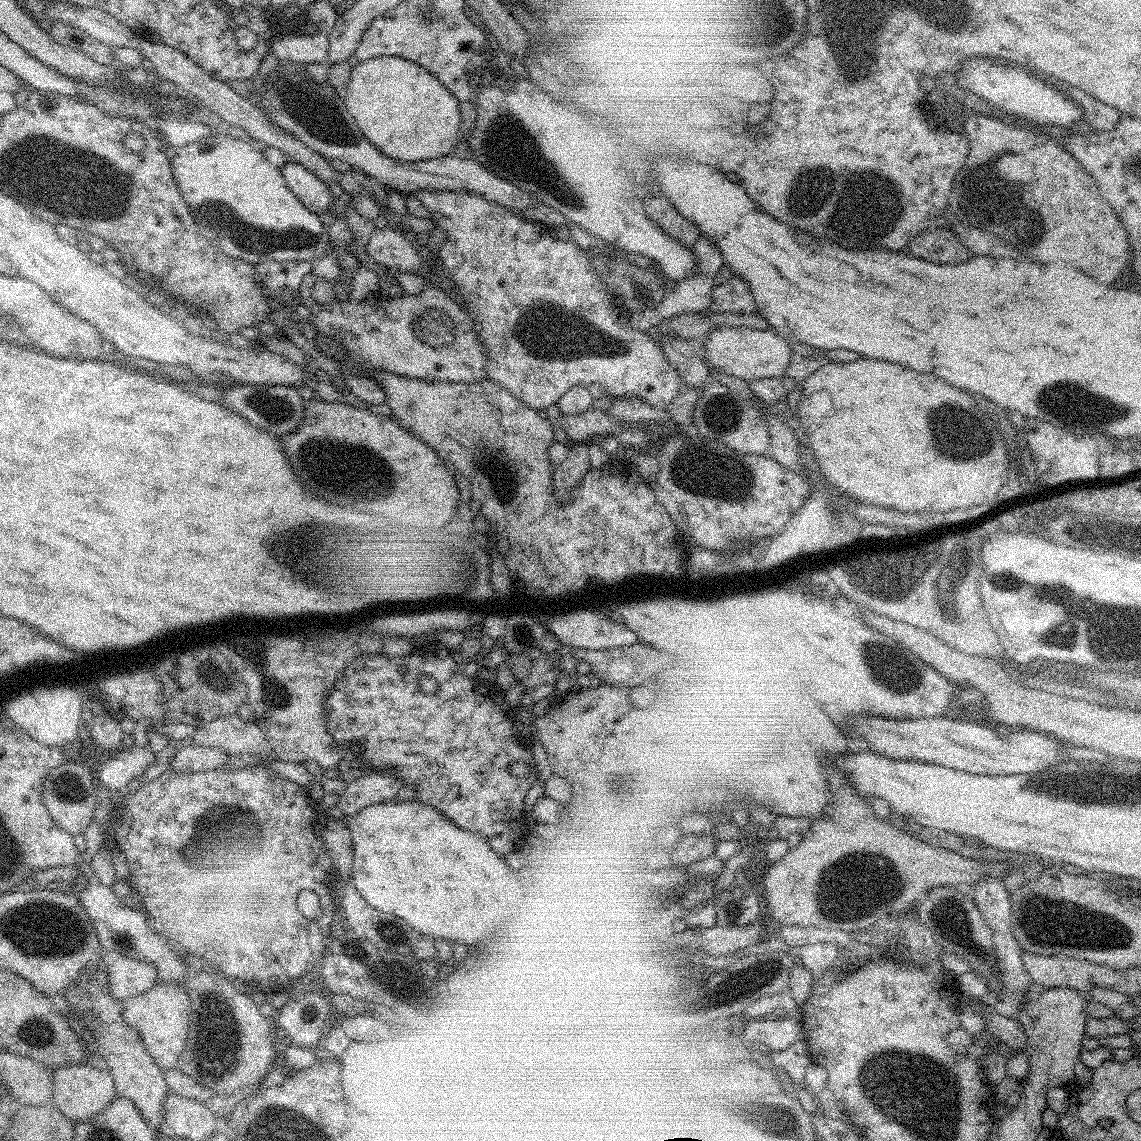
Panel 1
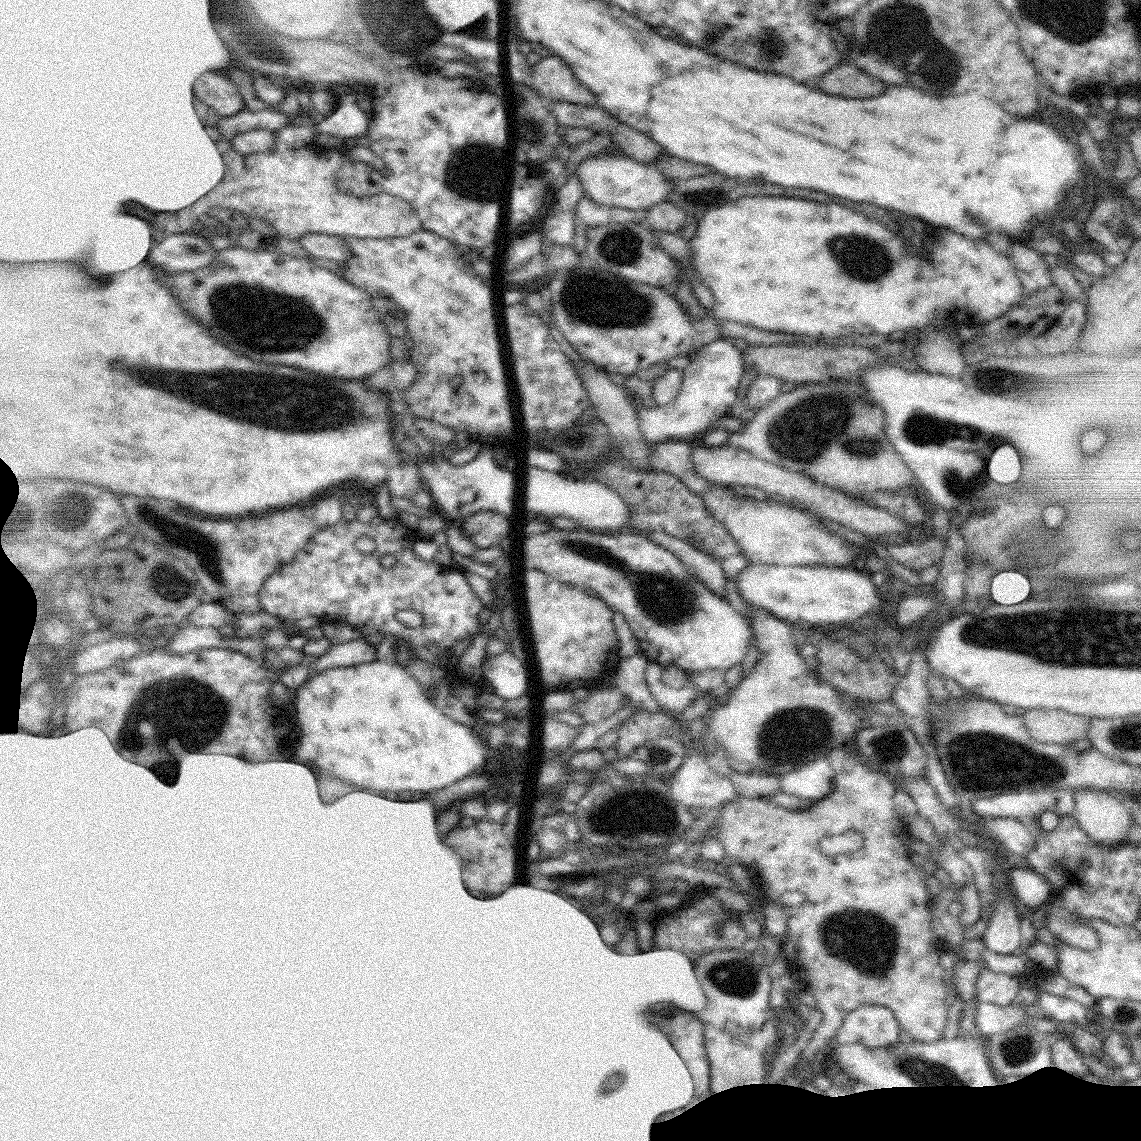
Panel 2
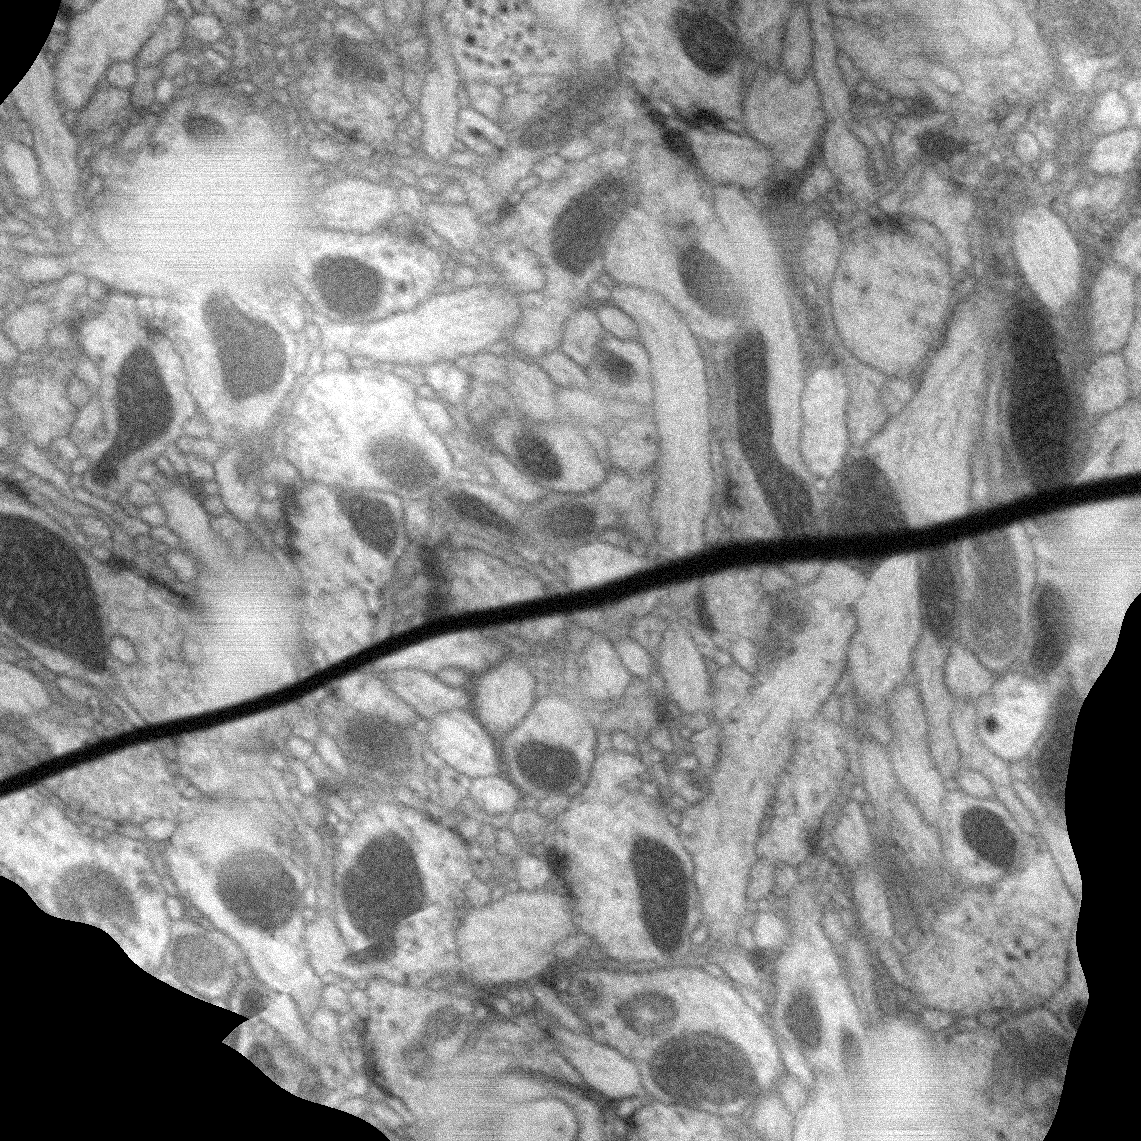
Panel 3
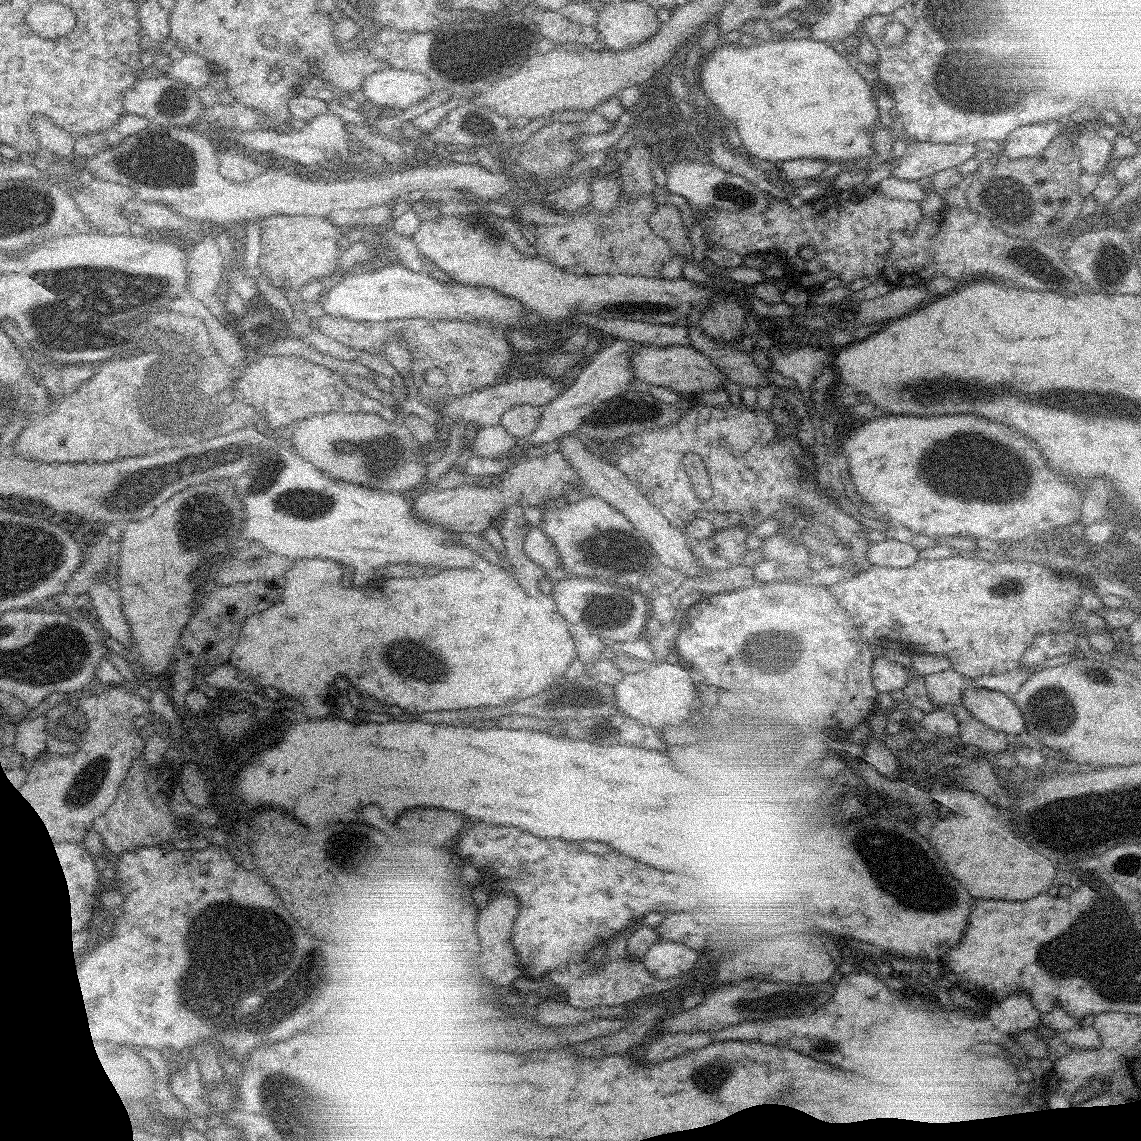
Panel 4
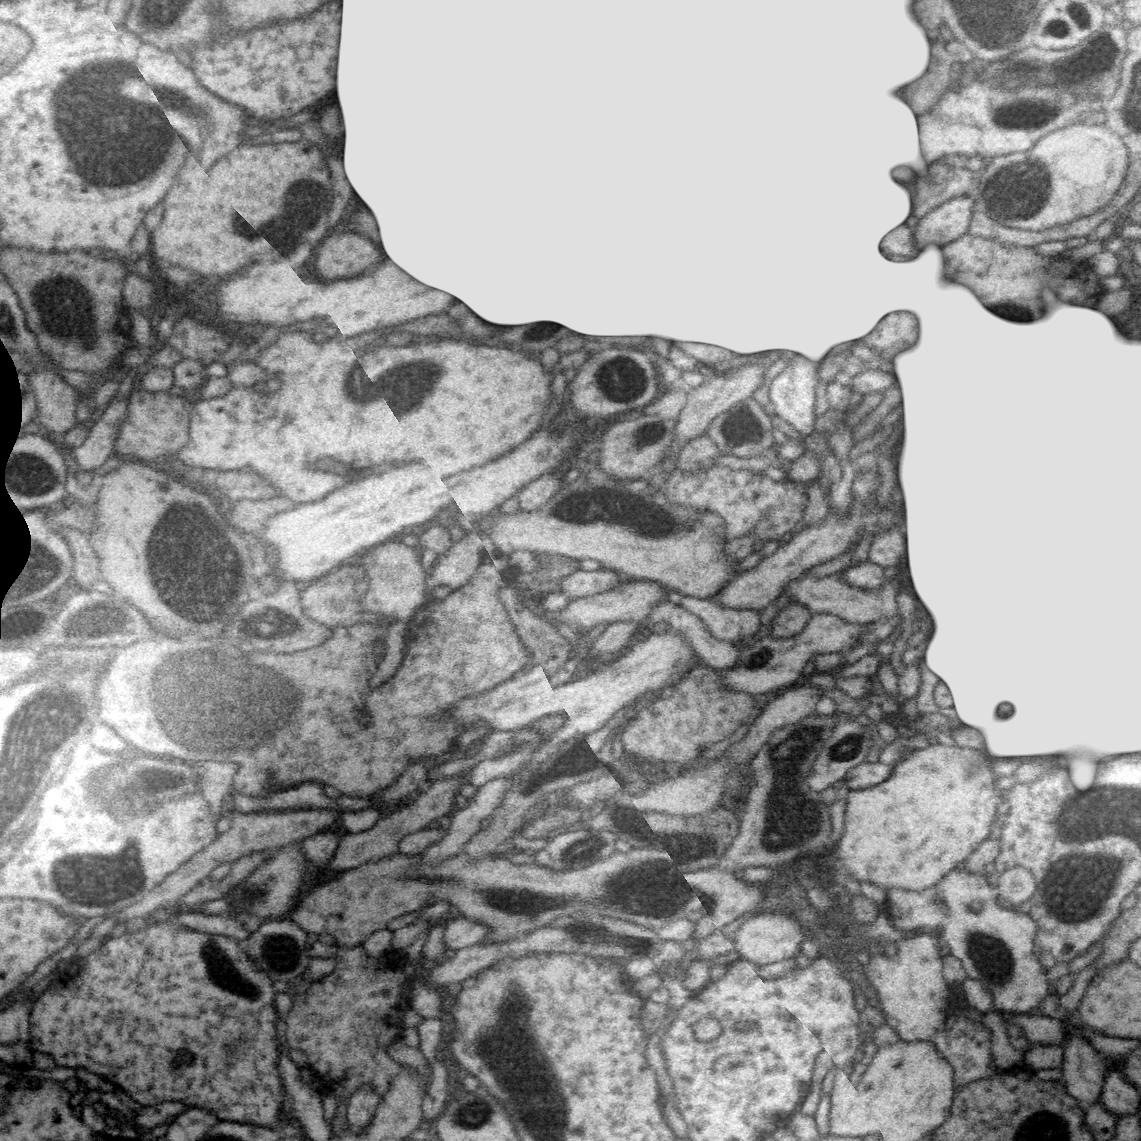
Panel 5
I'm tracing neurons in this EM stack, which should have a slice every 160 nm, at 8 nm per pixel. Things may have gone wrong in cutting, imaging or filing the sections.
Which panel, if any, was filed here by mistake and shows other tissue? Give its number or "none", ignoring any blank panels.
3

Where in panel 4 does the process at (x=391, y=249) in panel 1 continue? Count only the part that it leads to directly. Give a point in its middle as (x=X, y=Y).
(x=888, y=677)

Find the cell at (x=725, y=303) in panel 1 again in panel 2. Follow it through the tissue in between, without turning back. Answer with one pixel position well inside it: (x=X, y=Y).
(x=559, y=228)

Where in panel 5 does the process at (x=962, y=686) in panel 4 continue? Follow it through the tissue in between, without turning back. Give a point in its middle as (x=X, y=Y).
(x=896, y=238)

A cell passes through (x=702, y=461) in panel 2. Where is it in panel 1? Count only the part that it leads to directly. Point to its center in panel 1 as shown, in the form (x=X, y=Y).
(x=1132, y=736)

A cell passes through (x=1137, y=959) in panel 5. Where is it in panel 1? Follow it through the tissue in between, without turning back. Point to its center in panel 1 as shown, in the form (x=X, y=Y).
(x=127, y=978)

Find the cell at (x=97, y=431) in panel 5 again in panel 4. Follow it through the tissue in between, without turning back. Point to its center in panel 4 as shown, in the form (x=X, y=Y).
(x=107, y=607)

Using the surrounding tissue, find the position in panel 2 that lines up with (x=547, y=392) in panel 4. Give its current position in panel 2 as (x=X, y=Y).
(x=628, y=467)

